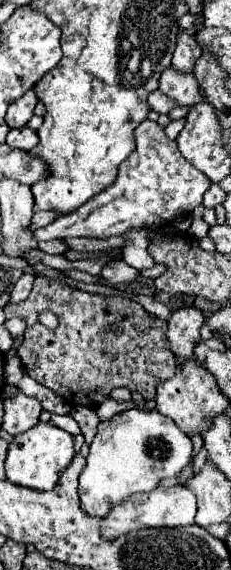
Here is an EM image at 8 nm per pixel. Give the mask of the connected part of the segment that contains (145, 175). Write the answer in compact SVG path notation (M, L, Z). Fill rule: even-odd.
M145 119L135 129L135 141L137 149L119 165L117 181L109 189L93 197L75 213L61 215L53 223L37 229L33 237L37 241L63 241L69 237L107 239L113 235L125 235L131 229L161 229L177 215L191 213L201 205L211 181L179 153L177 143L165 135L165 127Z

